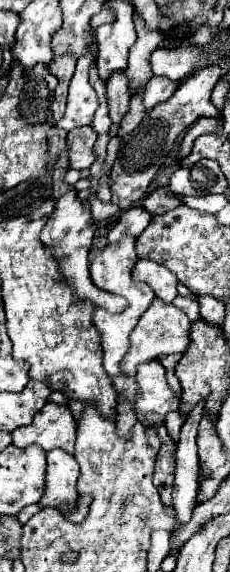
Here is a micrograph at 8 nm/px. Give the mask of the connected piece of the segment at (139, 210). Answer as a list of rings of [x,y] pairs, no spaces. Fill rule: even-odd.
[[[140,204],[122,212],[120,222],[108,234],[108,242],[116,242],[122,236],[140,236],[142,230],[150,224],[150,220],[152,216]]]

